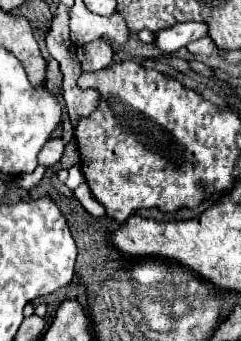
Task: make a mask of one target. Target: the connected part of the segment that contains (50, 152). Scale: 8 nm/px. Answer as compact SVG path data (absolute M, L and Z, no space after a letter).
M54 138L50 142L44 144L44 148L38 154L38 162L44 166L52 166L56 164L60 158L64 156L64 140L62 138Z

